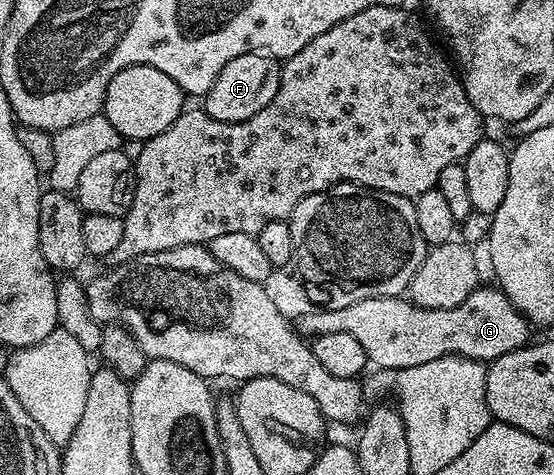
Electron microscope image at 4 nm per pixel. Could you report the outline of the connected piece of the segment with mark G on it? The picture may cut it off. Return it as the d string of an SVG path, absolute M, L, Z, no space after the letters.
M492 285L484 286L473 290L471 296L463 300L463 304L450 310L419 308L405 296L359 300L347 308L338 310L313 308L310 309L310 314L302 316L299 330L305 336L316 336L327 332L347 332L355 336L359 344L363 344L363 352L367 352L370 363L374 367L381 366L377 368L382 371L415 368L419 364L428 364L430 360L442 358L444 354L458 354L461 358L470 358L476 362L488 364L493 359L526 345L530 341L531 324L513 307L511 300L507 300L507 296L500 288L494 288Z

